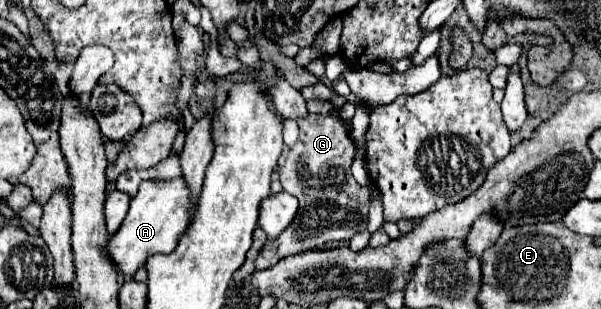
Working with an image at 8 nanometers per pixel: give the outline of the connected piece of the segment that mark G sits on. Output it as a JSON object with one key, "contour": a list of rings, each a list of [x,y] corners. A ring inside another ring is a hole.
{"contour":[[[309,114],[299,118],[297,124],[301,130],[299,140],[289,150],[279,174],[283,190],[299,200],[299,212],[277,240],[263,246],[255,260],[255,270],[265,270],[289,254],[313,250],[329,240],[349,240],[359,228],[365,228],[367,222],[373,190],[371,186],[359,186],[351,176],[355,146],[347,130],[341,126],[341,120]]]}

